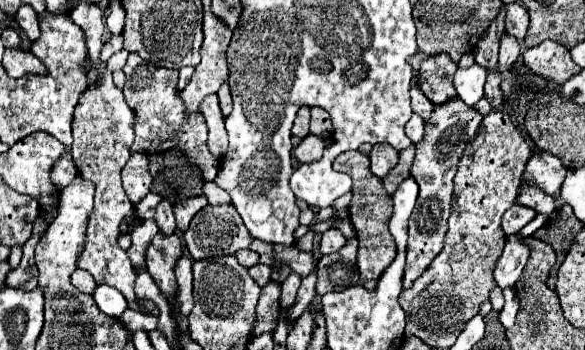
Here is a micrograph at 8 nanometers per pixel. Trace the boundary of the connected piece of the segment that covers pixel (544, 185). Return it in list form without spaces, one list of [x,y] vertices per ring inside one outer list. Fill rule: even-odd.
[[[538,151],[532,153],[532,157],[528,159],[520,187],[536,185],[546,195],[558,195],[564,175],[566,175],[566,167],[562,165],[562,161],[558,161],[558,157],[554,157],[548,151]]]

